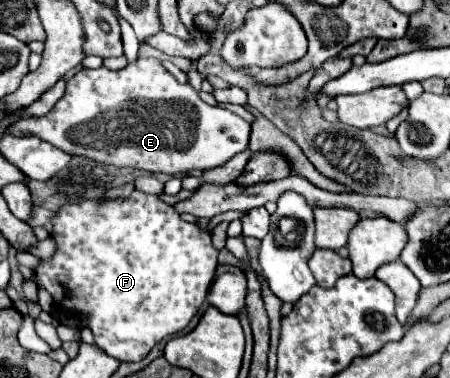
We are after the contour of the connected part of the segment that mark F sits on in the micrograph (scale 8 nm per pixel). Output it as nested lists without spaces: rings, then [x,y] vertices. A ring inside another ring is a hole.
[[[138,190],[126,200],[84,200],[60,208],[54,218],[52,238],[58,250],[52,260],[36,268],[36,284],[46,288],[62,310],[88,314],[94,342],[122,362],[146,358],[156,342],[184,330],[204,304],[218,266],[218,250],[212,246],[210,234],[198,230],[196,224],[180,220],[178,212],[170,204],[160,202],[158,196]]]

